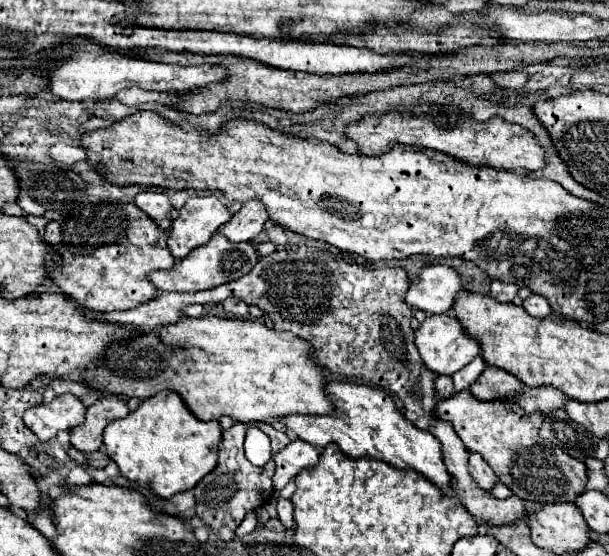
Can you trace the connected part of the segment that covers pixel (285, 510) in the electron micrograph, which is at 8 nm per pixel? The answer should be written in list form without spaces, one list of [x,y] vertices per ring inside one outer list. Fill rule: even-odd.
[[[278,500],[278,520],[284,524],[284,528],[292,528],[294,526],[292,502],[290,500]]]

